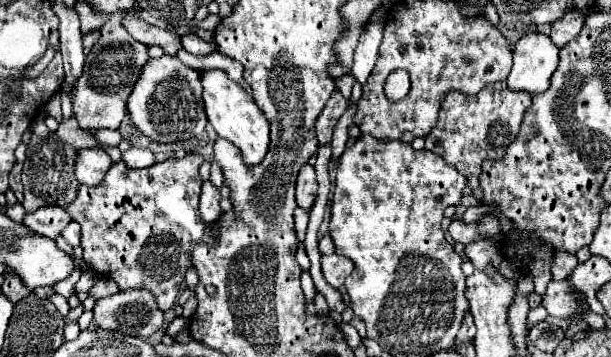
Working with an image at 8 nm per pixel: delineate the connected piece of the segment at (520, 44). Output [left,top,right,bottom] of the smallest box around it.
[507,34,559,94]

